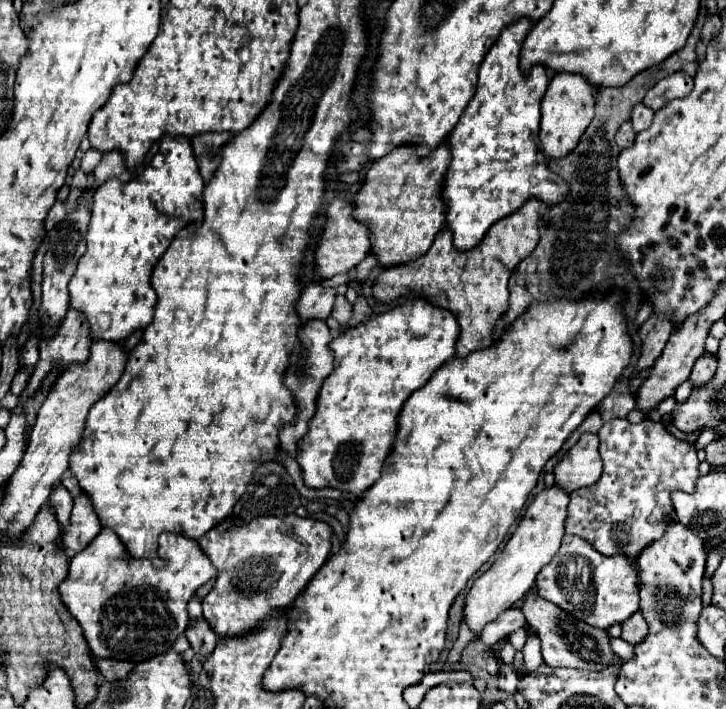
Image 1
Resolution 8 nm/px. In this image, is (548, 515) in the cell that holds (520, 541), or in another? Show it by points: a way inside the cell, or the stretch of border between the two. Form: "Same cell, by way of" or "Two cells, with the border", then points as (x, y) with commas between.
Same cell, by way of (524, 536)

